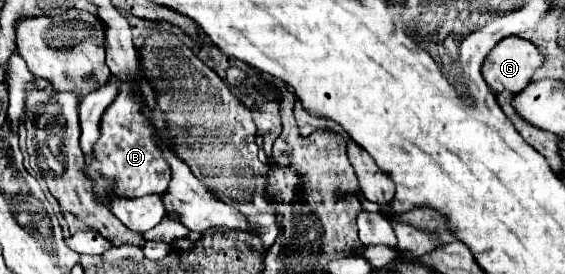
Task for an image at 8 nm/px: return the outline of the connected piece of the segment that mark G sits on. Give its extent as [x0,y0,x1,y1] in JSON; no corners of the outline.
[481,37,543,93]

